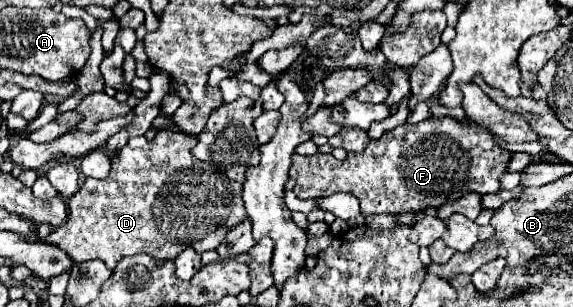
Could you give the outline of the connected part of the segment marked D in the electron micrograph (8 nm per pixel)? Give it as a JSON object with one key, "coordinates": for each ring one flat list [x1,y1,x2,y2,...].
{"coordinates":[[159,129,155,139,145,139,145,137,133,137,127,141,127,145,117,153,117,155,111,155,111,173,107,175,107,179,93,179,93,177,87,177,81,185,81,189,69,199,69,215,67,215,67,221,53,229,51,235,45,239,47,243,53,243,57,245,59,249,63,249,73,263,81,263,81,261,89,261,89,259,101,259,109,269,115,269,115,265,119,263,119,259,123,257,131,257,131,255,137,255,137,253,149,253,153,255,155,259,175,259,185,247,193,247,197,253,203,253,203,251,209,251,209,249,215,249,219,247,219,243,225,239,225,235,229,233,229,229,233,229,237,223,241,223,247,213,245,213,245,205,243,205,243,199,241,199,241,183,233,183,231,179,225,179,225,175,221,175,221,171,213,171,213,167,209,167,209,163,203,163,199,159,195,159,191,155,191,149,197,145,197,139,187,135,187,133,177,133,177,131,171,131,171,129]]}

